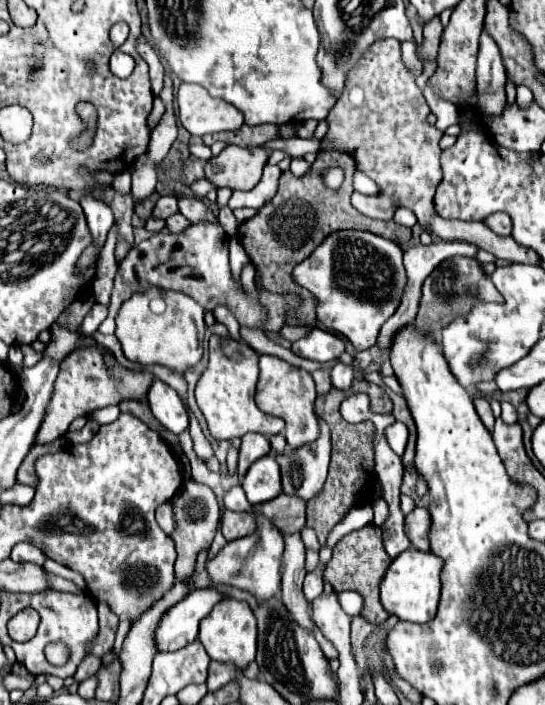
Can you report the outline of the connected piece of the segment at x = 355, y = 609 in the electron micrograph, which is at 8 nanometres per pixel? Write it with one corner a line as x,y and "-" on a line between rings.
343,591
339,593
339,603
343,607
345,613
349,615
361,615
363,611
363,597
357,593
357,591

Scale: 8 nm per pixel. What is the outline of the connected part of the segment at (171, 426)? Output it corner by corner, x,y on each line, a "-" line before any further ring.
153,379
147,399
149,399
151,413
165,429
169,429
175,435
179,435
181,431
187,429
189,419
187,419
185,405
181,403
177,393
169,385
165,385
159,379

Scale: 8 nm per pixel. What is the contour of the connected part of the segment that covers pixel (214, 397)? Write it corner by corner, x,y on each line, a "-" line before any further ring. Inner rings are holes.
213,335
209,339
209,361
207,369
197,381
195,399
201,413
207,419
209,431
215,439
235,439
245,433
261,433
265,437
273,437
285,429
285,421
279,417
271,417
255,407
255,387
259,381
259,355
247,345
233,339

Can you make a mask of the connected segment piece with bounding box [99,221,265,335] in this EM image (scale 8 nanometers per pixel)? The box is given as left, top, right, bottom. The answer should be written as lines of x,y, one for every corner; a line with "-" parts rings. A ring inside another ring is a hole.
191,223
181,233
155,233
153,237
135,245
127,257
119,265
119,273
115,277
115,289
111,295
109,317
99,327
99,333
113,335
115,333
115,315
125,299
131,297
133,291
147,289
151,285
159,285
163,289
177,289
191,295
205,309
215,309
219,303
227,303
235,313
237,321
245,327
259,327
263,321
263,307
247,297
241,289
235,289
235,281
229,271
229,239
223,227
215,223

